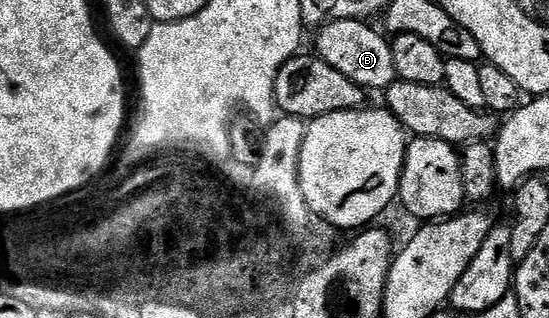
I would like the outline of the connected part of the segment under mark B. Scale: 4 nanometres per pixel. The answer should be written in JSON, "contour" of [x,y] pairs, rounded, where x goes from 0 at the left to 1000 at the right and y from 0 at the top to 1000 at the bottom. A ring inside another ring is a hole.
{"contour":[[[665,63],[599,66],[577,94],[577,176],[596,192],[619,236],[634,236],[641,261],[668,286],[701,286],[718,255],[727,252],[721,186],[714,179],[710,129],[696,119]]]}

